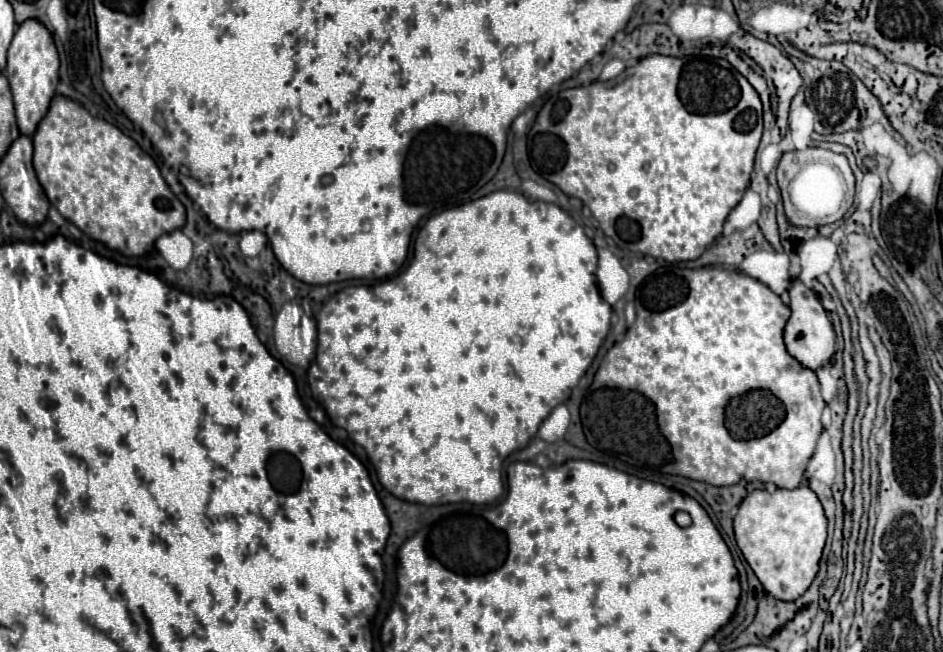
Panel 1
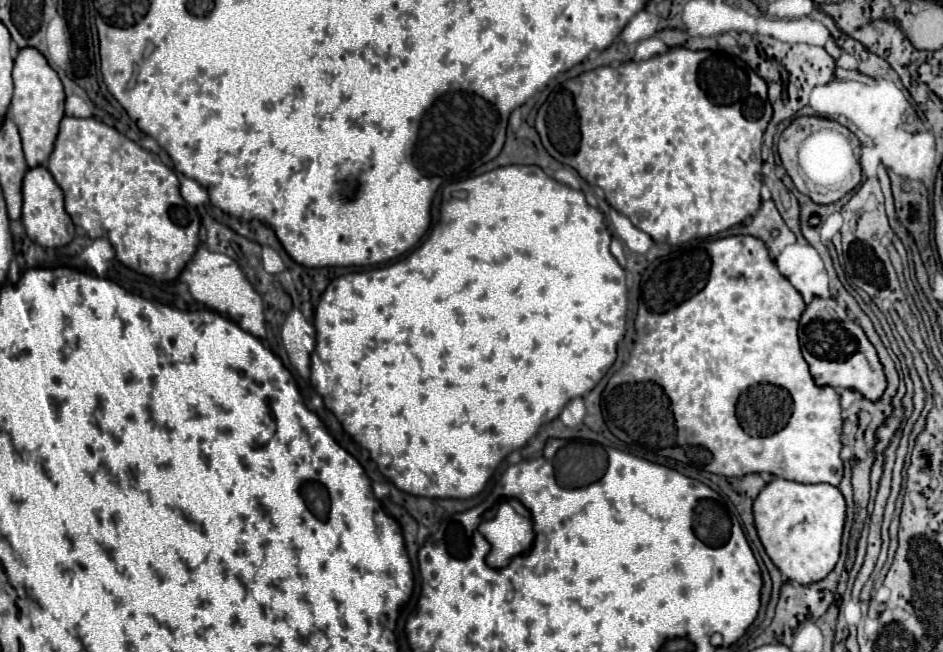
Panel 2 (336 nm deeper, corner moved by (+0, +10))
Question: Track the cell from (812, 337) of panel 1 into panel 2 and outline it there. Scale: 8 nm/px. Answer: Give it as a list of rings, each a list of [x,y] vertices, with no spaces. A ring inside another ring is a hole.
[[[814,298],[806,306],[800,316],[798,338],[804,360],[808,362],[810,374],[818,386],[858,390],[870,400],[878,400],[882,396],[886,388],[886,376],[876,350],[868,342],[864,330],[846,316],[844,308],[840,308],[834,298]]]

